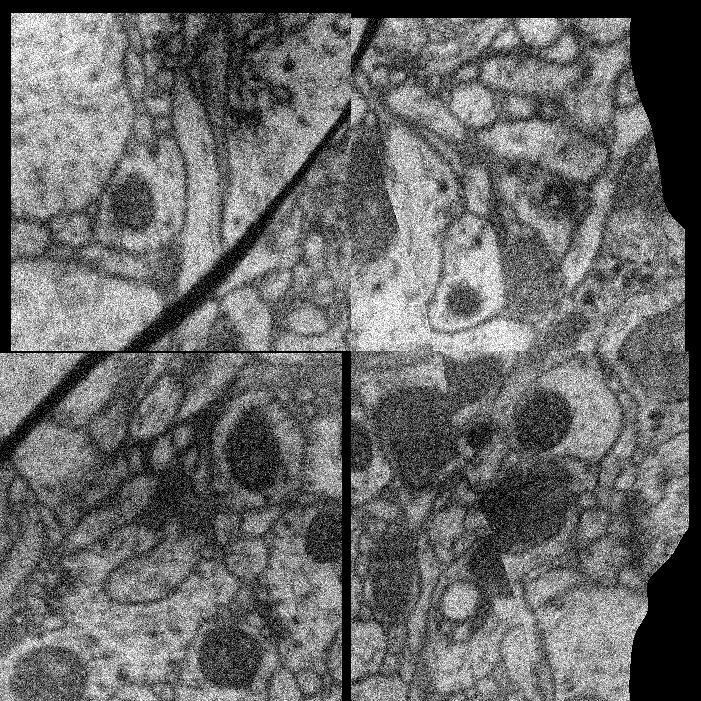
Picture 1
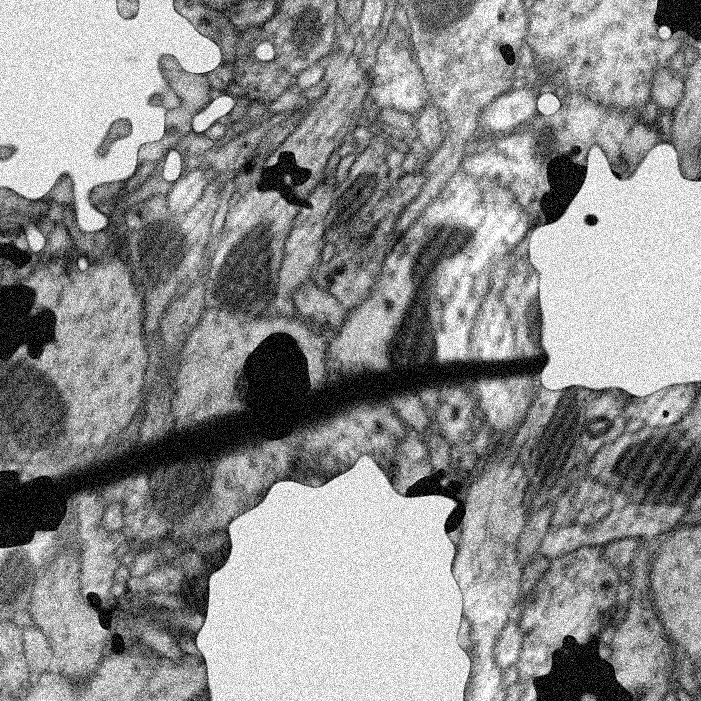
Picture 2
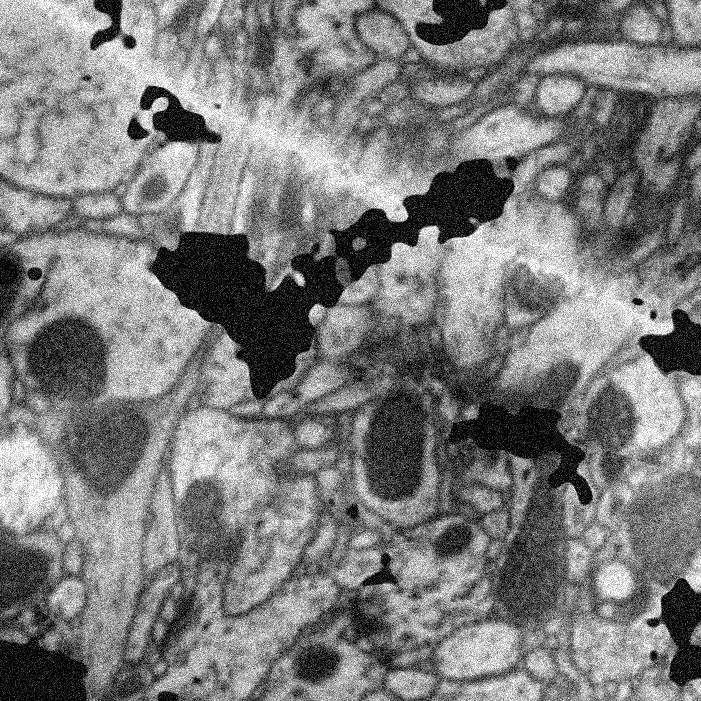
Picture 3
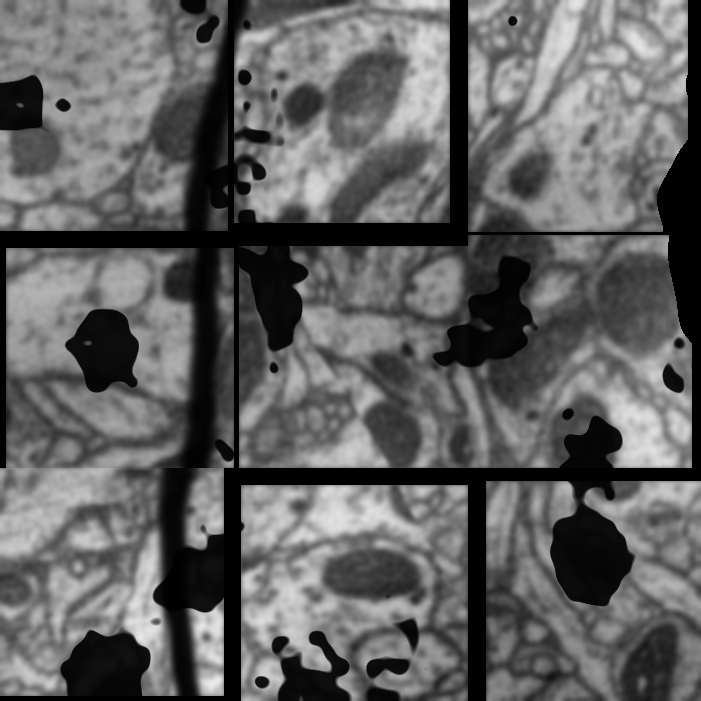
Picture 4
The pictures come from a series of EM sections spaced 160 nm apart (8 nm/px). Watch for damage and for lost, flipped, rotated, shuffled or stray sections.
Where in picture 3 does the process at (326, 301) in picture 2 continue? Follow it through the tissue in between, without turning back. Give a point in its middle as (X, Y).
(346, 327)

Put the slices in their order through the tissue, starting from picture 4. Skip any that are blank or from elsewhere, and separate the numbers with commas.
4, 1, 3, 2

